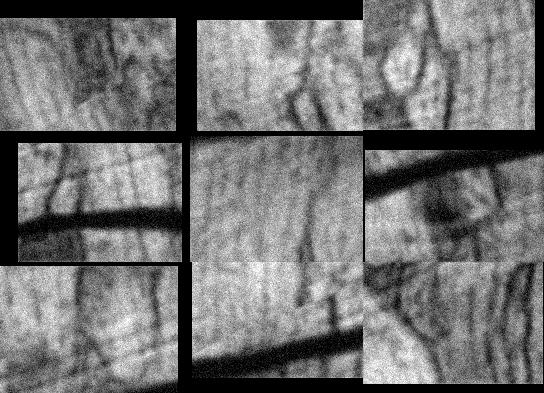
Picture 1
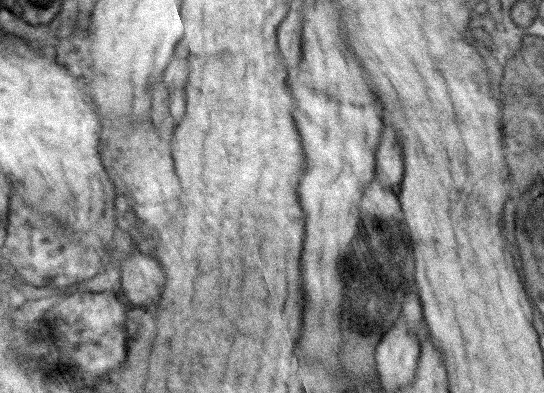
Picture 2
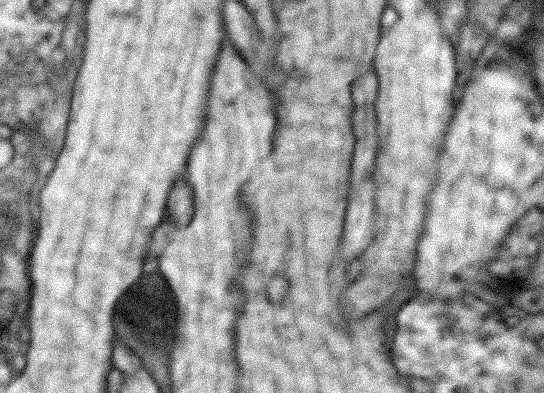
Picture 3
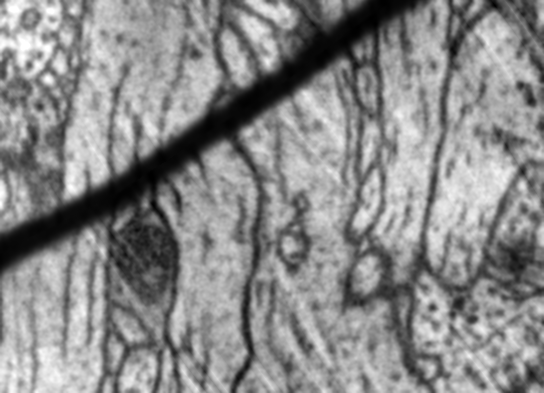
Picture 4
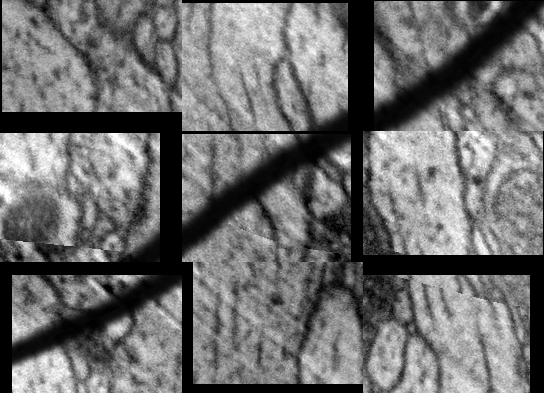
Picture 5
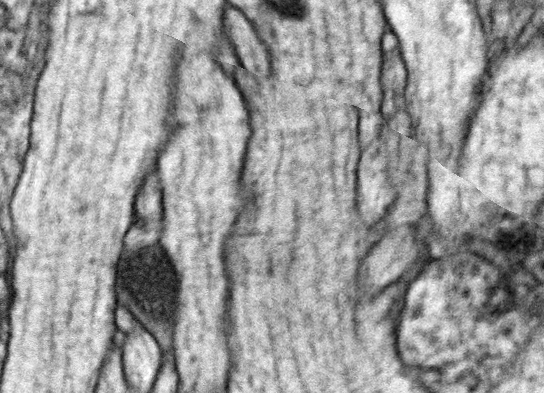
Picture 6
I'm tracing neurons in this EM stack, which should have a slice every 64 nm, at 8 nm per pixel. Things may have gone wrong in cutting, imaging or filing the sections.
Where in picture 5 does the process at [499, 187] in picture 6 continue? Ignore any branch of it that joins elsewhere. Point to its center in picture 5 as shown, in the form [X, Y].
[44, 99]

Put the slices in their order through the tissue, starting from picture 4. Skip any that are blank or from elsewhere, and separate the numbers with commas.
4, 3, 6, 2, 1, 5

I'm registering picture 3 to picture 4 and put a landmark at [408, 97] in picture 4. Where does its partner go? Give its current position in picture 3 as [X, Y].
[408, 137]

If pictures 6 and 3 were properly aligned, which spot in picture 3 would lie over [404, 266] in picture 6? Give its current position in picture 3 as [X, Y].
[392, 293]

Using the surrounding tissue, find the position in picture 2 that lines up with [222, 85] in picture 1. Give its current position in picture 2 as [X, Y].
[222, 22]

